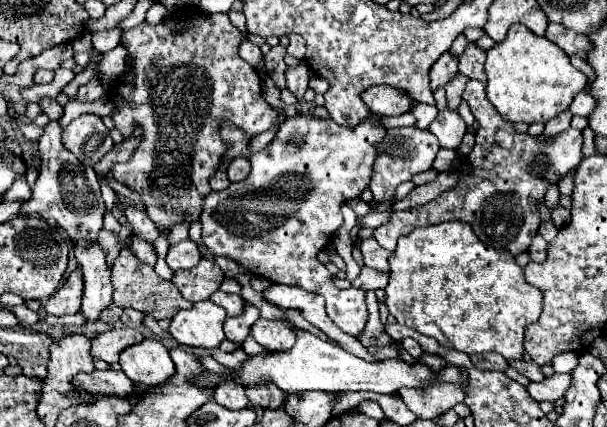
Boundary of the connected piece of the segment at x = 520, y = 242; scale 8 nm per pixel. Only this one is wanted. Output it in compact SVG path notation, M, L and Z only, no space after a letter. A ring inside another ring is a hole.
M468 80L462 98L470 106L480 126L476 132L476 144L466 156L466 164L470 166L470 170L460 170L460 180L452 190L440 194L428 204L392 213L386 224L374 230L374 238L391 252L396 249L398 237L410 234L418 226L432 226L458 220L470 224L484 244L500 252L508 250L512 256L518 256L528 250L532 238L538 232L542 218L536 202L544 198L546 188L550 184L558 184L562 176L566 176L568 170L574 170L584 158L582 132L576 128L568 128L550 138L544 134L520 134L514 130L512 122L502 120L496 108L488 102L484 84L478 80ZM498 130L508 130L514 136L512 148L506 150L496 144L494 134Z

